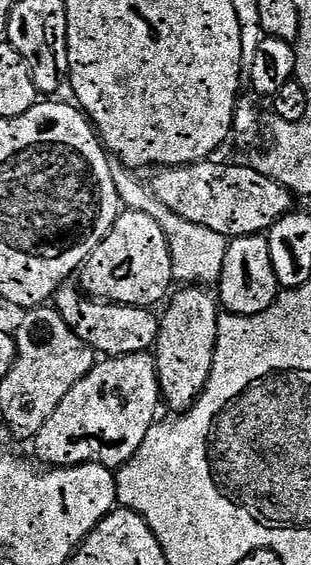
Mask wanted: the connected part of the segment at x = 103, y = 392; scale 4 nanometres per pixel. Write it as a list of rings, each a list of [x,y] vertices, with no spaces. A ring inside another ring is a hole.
[[[143,351],[101,358],[90,373],[62,397],[58,409],[54,409],[46,425],[42,425],[34,440],[35,458],[49,468],[100,463],[103,467],[119,469],[138,453],[142,441],[146,441],[146,433],[150,433],[153,423],[157,422],[156,410],[161,407],[155,354]]]

